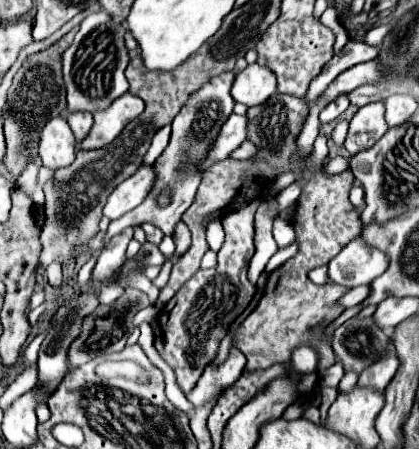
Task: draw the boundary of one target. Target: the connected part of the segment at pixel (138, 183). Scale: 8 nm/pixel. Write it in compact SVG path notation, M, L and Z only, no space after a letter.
M142 165L132 177L128 177L110 193L108 203L104 207L104 215L108 219L118 219L124 213L132 211L146 199L150 187L154 187L154 169L152 165Z

